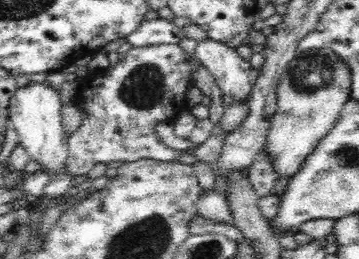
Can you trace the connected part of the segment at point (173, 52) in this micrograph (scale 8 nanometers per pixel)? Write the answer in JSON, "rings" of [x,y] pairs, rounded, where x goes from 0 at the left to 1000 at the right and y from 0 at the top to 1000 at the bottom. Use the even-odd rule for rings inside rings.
{"rings":[[[474,166],[474,174],[362,185],[343,236],[331,236],[315,259],[240,282],[237,301],[220,309],[223,328],[212,367],[212,390],[234,425],[234,452],[217,502],[187,529],[192,598],[184,614],[184,664],[201,680],[242,676],[267,629],[301,633],[315,622],[334,622],[337,633],[401,610],[435,622],[496,622],[518,587],[479,583],[474,568],[462,568],[432,525],[432,490],[462,471],[490,471],[501,436],[526,421],[515,394],[515,363],[538,328],[535,290],[546,263],[543,236],[535,220],[518,216],[496,166]]]}

